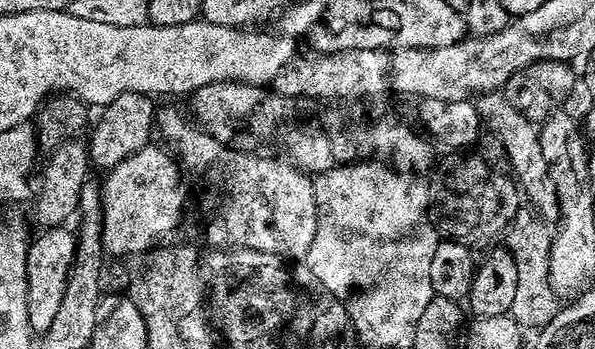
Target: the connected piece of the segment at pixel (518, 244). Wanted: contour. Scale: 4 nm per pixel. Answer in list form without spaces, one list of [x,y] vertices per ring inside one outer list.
[[[523,205],[515,213],[509,230],[505,232],[504,246],[515,257],[515,270],[519,273],[519,289],[515,289],[515,301],[511,301],[509,315],[522,329],[540,329],[557,316],[559,296],[549,280],[551,273],[551,247],[553,231],[543,216]]]

